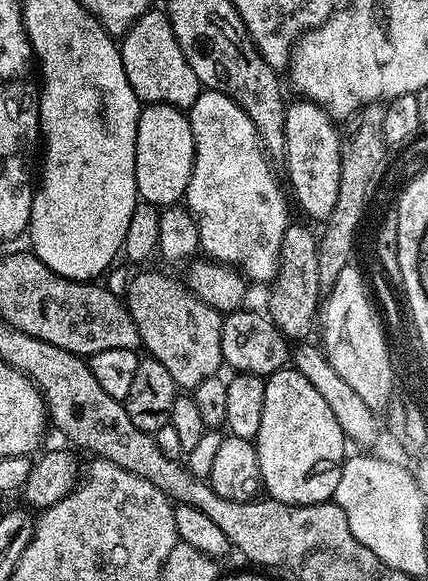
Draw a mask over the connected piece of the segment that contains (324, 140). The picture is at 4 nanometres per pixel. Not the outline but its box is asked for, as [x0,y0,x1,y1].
[283,100,341,220]

